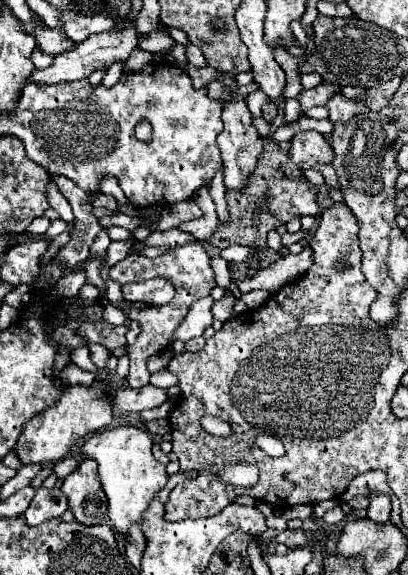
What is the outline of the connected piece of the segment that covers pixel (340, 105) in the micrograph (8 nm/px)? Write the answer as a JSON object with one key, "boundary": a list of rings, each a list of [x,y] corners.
{"boundary":[[[336,93],[334,97],[330,97],[330,101],[326,103],[326,109],[330,113],[330,121],[348,121],[352,117],[356,117],[358,113],[368,113],[368,109],[354,99],[346,99],[342,93]]]}

